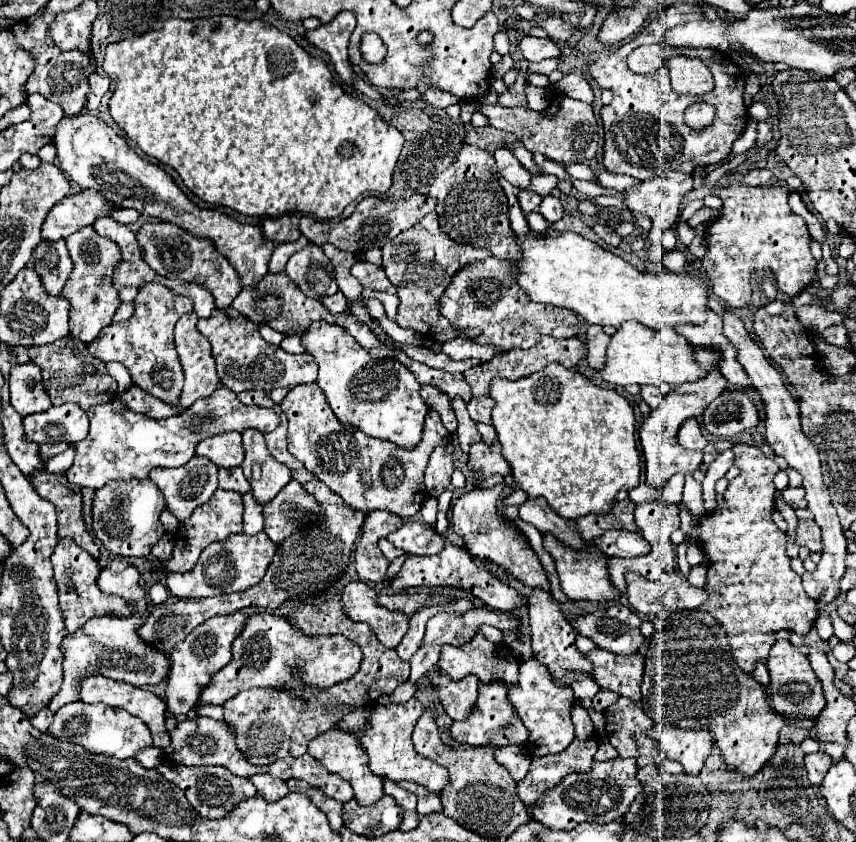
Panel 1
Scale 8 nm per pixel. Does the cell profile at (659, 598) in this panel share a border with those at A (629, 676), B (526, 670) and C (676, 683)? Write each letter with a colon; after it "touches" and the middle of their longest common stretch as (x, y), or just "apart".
A: apart
B: apart
C: touches (684, 609)

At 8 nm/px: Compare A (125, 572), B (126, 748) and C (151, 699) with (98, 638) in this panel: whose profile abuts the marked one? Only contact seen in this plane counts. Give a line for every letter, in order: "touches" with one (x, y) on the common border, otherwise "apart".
A: touches (138, 615)
B: touches (66, 703)
C: touches (108, 678)

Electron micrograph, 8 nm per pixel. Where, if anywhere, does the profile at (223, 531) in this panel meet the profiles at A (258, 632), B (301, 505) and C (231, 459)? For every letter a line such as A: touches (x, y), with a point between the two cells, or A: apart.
A: apart
B: apart
C: apart

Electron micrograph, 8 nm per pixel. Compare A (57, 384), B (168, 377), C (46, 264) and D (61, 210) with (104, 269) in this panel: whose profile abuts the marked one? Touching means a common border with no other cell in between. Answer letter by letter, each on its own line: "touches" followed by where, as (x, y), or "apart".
A: touches (78, 339)
B: touches (99, 332)
C: touches (72, 265)
D: touches (78, 229)

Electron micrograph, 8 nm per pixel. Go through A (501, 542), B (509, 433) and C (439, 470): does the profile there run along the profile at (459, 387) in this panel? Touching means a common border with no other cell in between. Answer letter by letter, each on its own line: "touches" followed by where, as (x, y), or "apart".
A: apart
B: apart
C: apart

